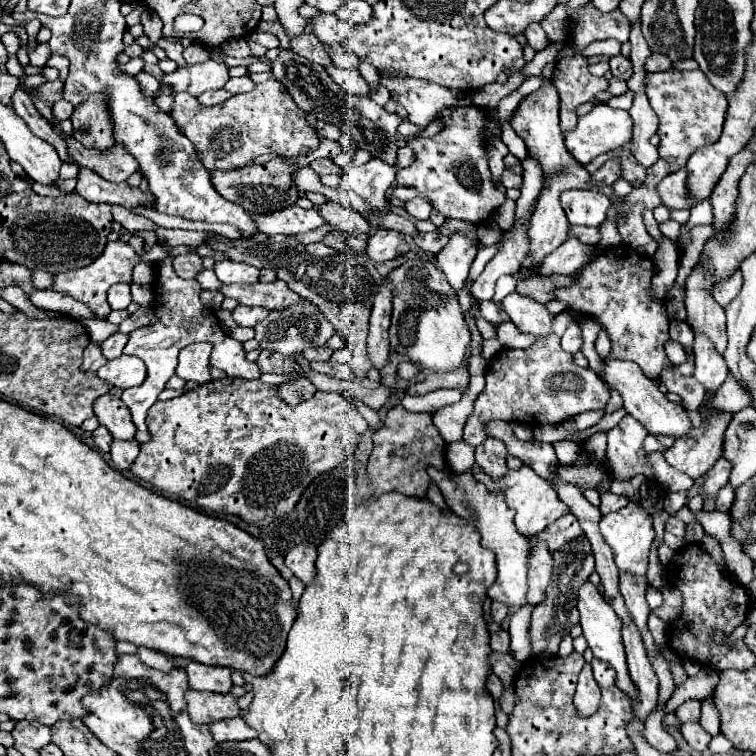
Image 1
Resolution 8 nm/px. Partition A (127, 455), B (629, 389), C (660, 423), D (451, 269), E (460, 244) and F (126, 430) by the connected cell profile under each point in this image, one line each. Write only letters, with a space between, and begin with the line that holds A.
A
B C
D E
F

